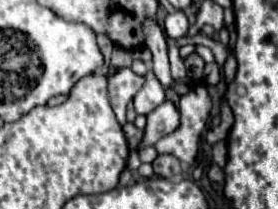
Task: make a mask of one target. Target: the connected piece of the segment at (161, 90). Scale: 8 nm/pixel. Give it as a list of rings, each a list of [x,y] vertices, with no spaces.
[[[147,71],[145,77],[147,77],[145,85],[133,97],[133,105],[135,105],[135,113],[137,115],[147,115],[157,105],[161,105],[165,101],[165,87],[157,81],[157,77],[153,75],[153,71]]]

